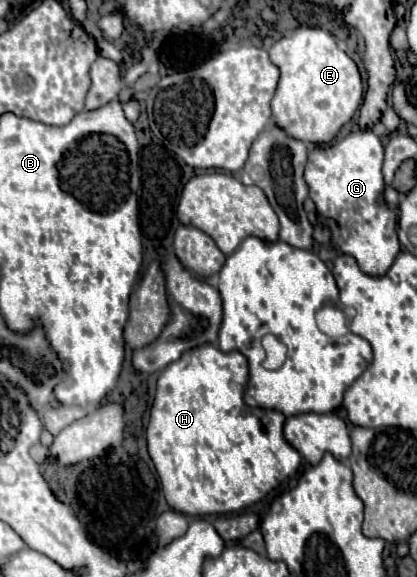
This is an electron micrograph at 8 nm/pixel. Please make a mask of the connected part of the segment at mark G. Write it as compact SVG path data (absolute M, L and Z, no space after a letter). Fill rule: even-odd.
M359 130L331 146L317 146L309 152L309 162L305 166L305 180L309 184L309 198L317 204L321 220L331 228L331 242L341 254L353 256L363 272L385 272L393 264L393 256L399 252L397 240L397 212L389 208L383 200L383 144L371 130Z

